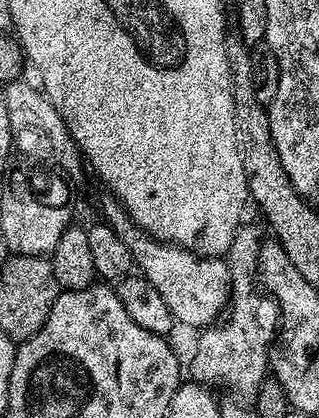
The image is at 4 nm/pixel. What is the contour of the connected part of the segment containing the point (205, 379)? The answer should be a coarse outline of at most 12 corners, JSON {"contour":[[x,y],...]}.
{"contour":[[247,223],[225,255],[225,320],[196,336],[190,376],[254,398],[279,307],[255,293],[261,236]]}

